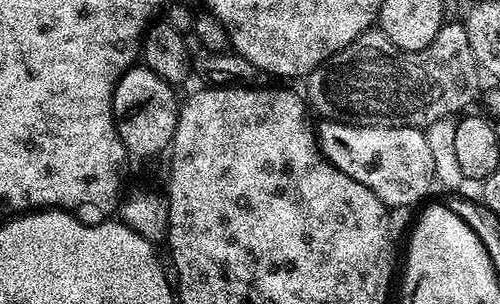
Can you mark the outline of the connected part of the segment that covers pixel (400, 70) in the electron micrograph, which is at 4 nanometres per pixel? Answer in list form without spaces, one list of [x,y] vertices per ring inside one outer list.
[[[444,23],[437,38],[425,50],[416,52],[401,50],[389,42],[385,33],[368,30],[305,77],[305,100],[324,120],[426,130],[441,118],[455,118],[467,110],[462,108],[479,96],[479,76],[481,69],[469,46],[466,23]]]

